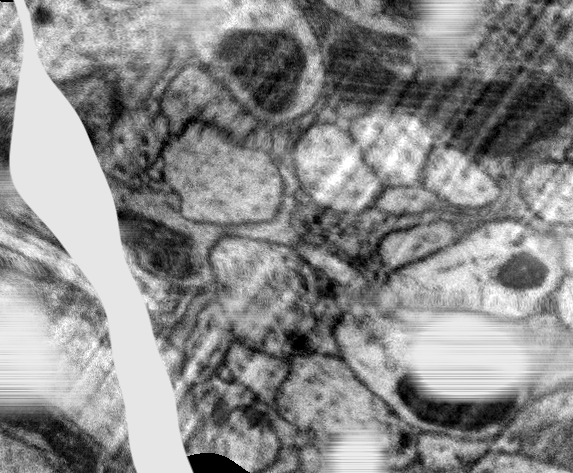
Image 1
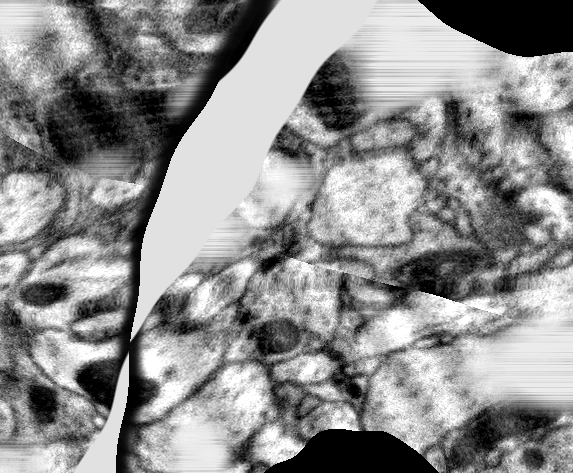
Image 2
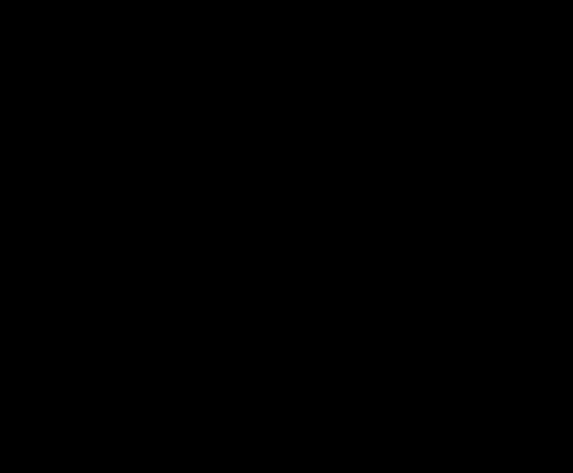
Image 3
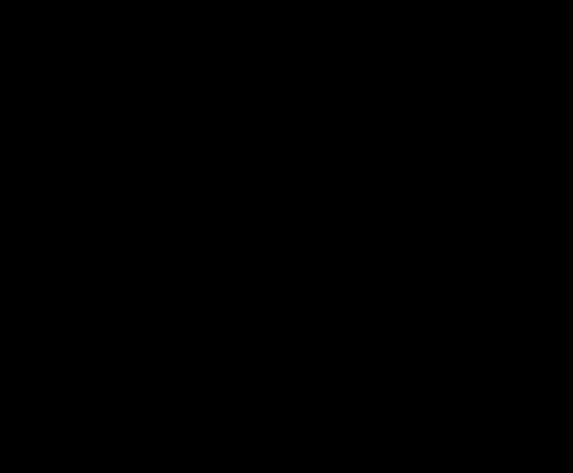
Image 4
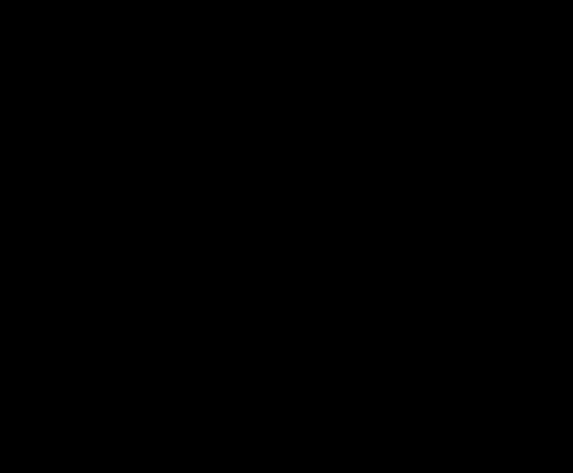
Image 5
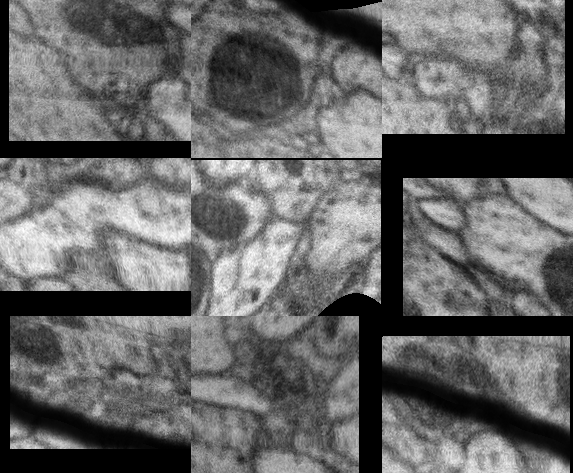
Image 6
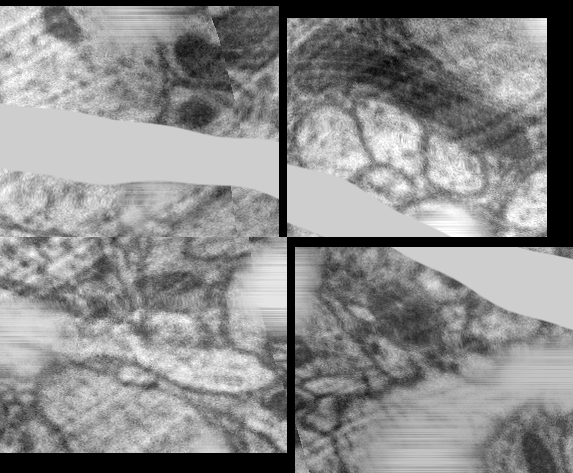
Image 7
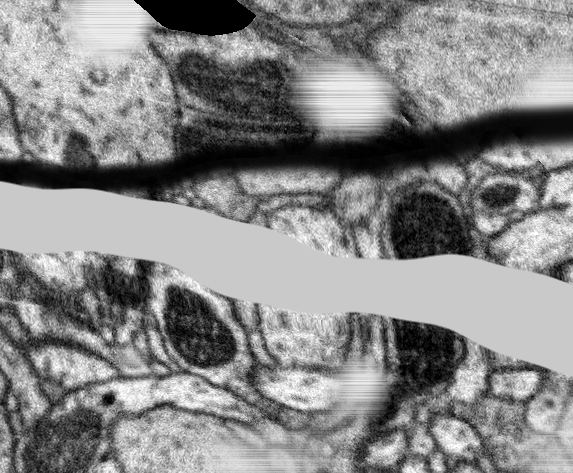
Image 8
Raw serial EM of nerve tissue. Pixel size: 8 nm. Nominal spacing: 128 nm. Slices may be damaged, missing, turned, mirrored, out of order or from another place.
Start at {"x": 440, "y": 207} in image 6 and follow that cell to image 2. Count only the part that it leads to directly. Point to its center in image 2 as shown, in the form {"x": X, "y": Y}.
{"x": 317, "y": 366}

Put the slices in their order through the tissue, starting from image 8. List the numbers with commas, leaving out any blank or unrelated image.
8, 7, 2, 1, 6

